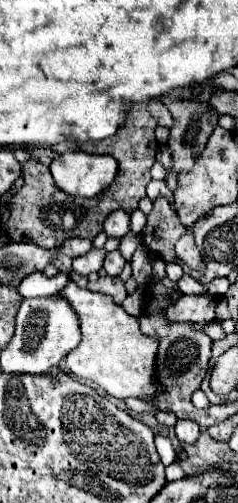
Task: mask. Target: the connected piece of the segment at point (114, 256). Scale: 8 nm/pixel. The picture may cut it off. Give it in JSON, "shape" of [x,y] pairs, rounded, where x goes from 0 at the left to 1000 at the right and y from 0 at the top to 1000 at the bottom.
{"shape":[[[466,499],[441,507],[441,523],[433,523],[433,535],[450,539],[450,547],[466,551],[492,551],[508,539],[517,539],[517,527],[525,527],[525,511],[500,503],[500,499]]]}

